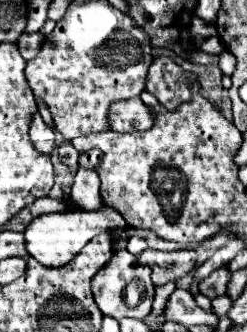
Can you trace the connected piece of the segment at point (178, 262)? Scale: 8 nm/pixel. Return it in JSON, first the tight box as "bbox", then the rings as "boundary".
{"bbox":[138,249,196,285],"boundary":[[[146,249],[138,255],[142,265],[152,267],[154,285],[164,285],[168,281],[178,281],[182,275],[190,273],[196,265],[196,253],[192,249],[182,251],[154,251]]]}

